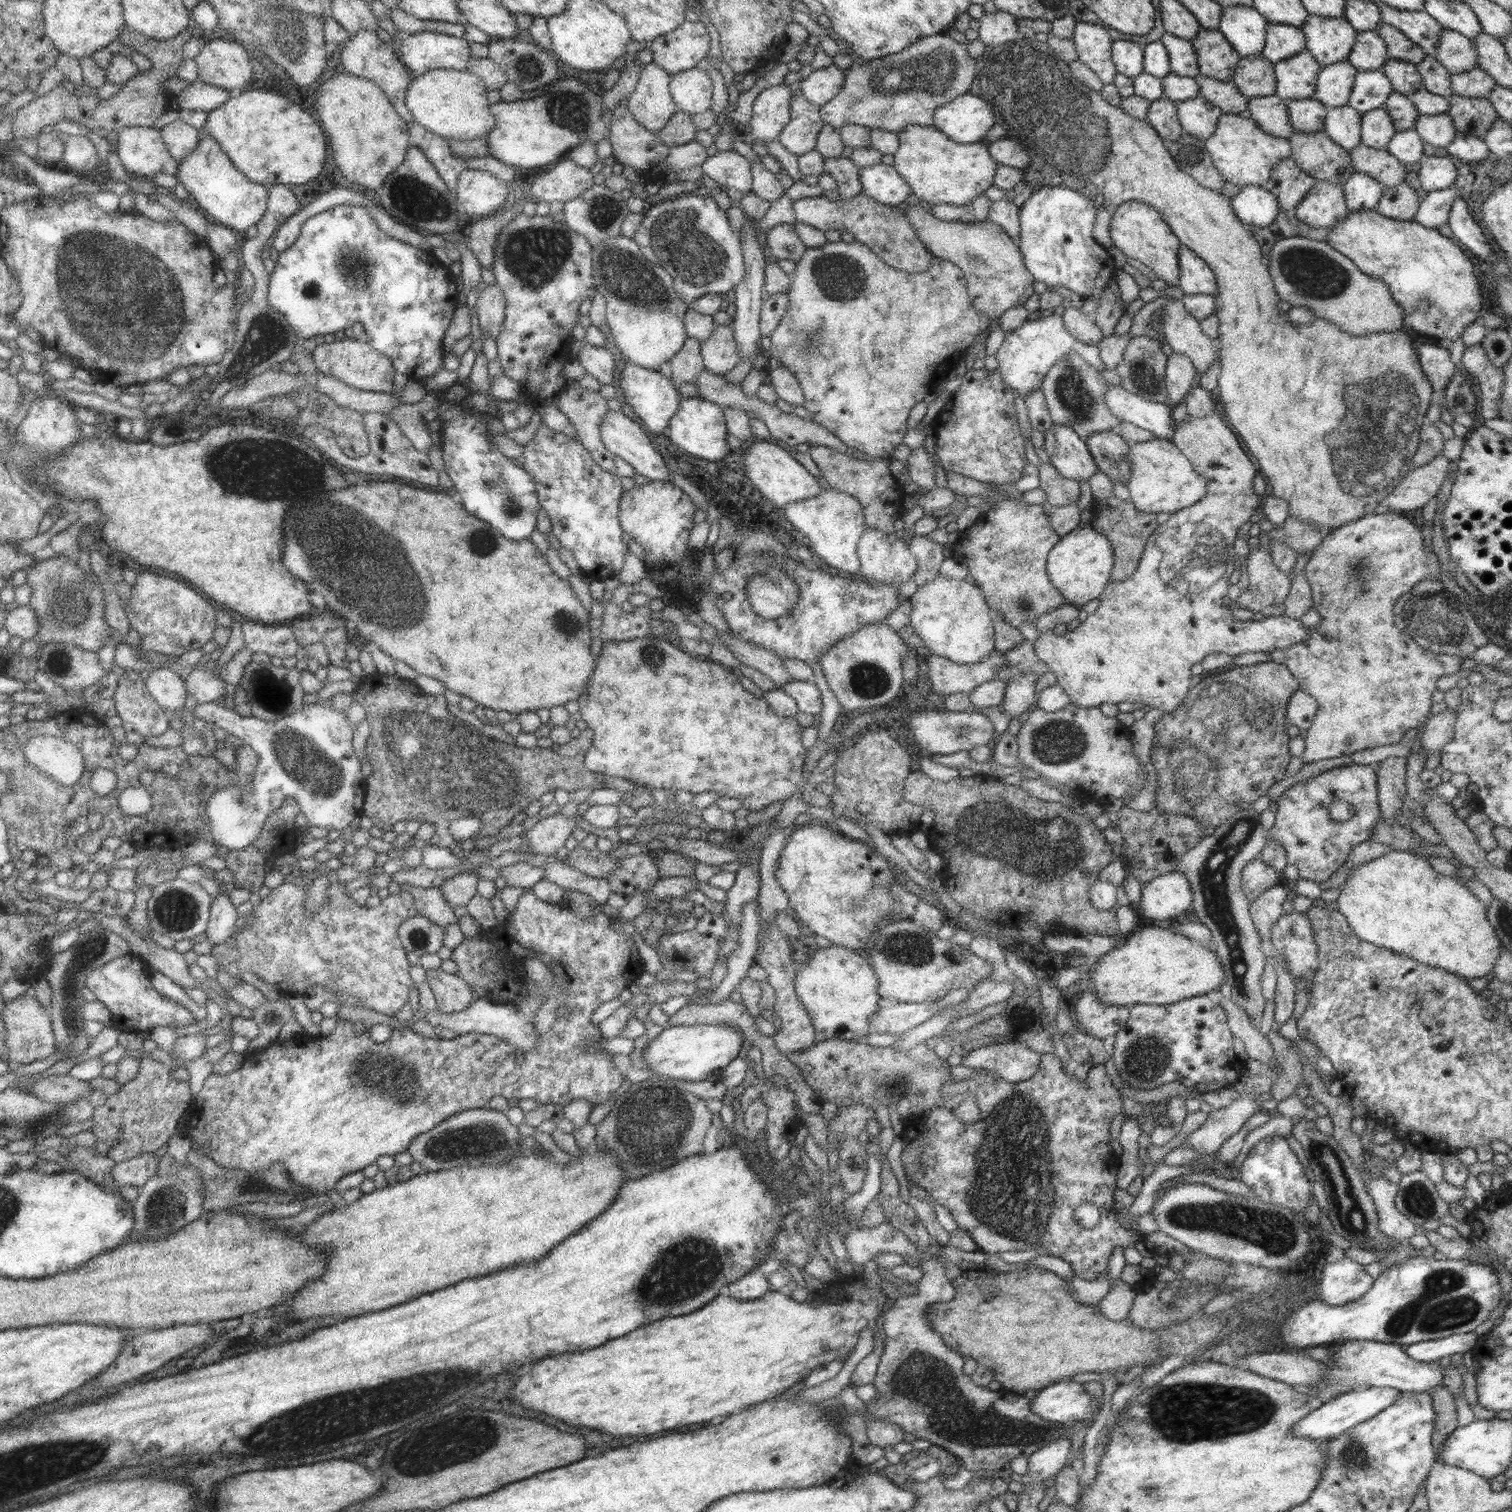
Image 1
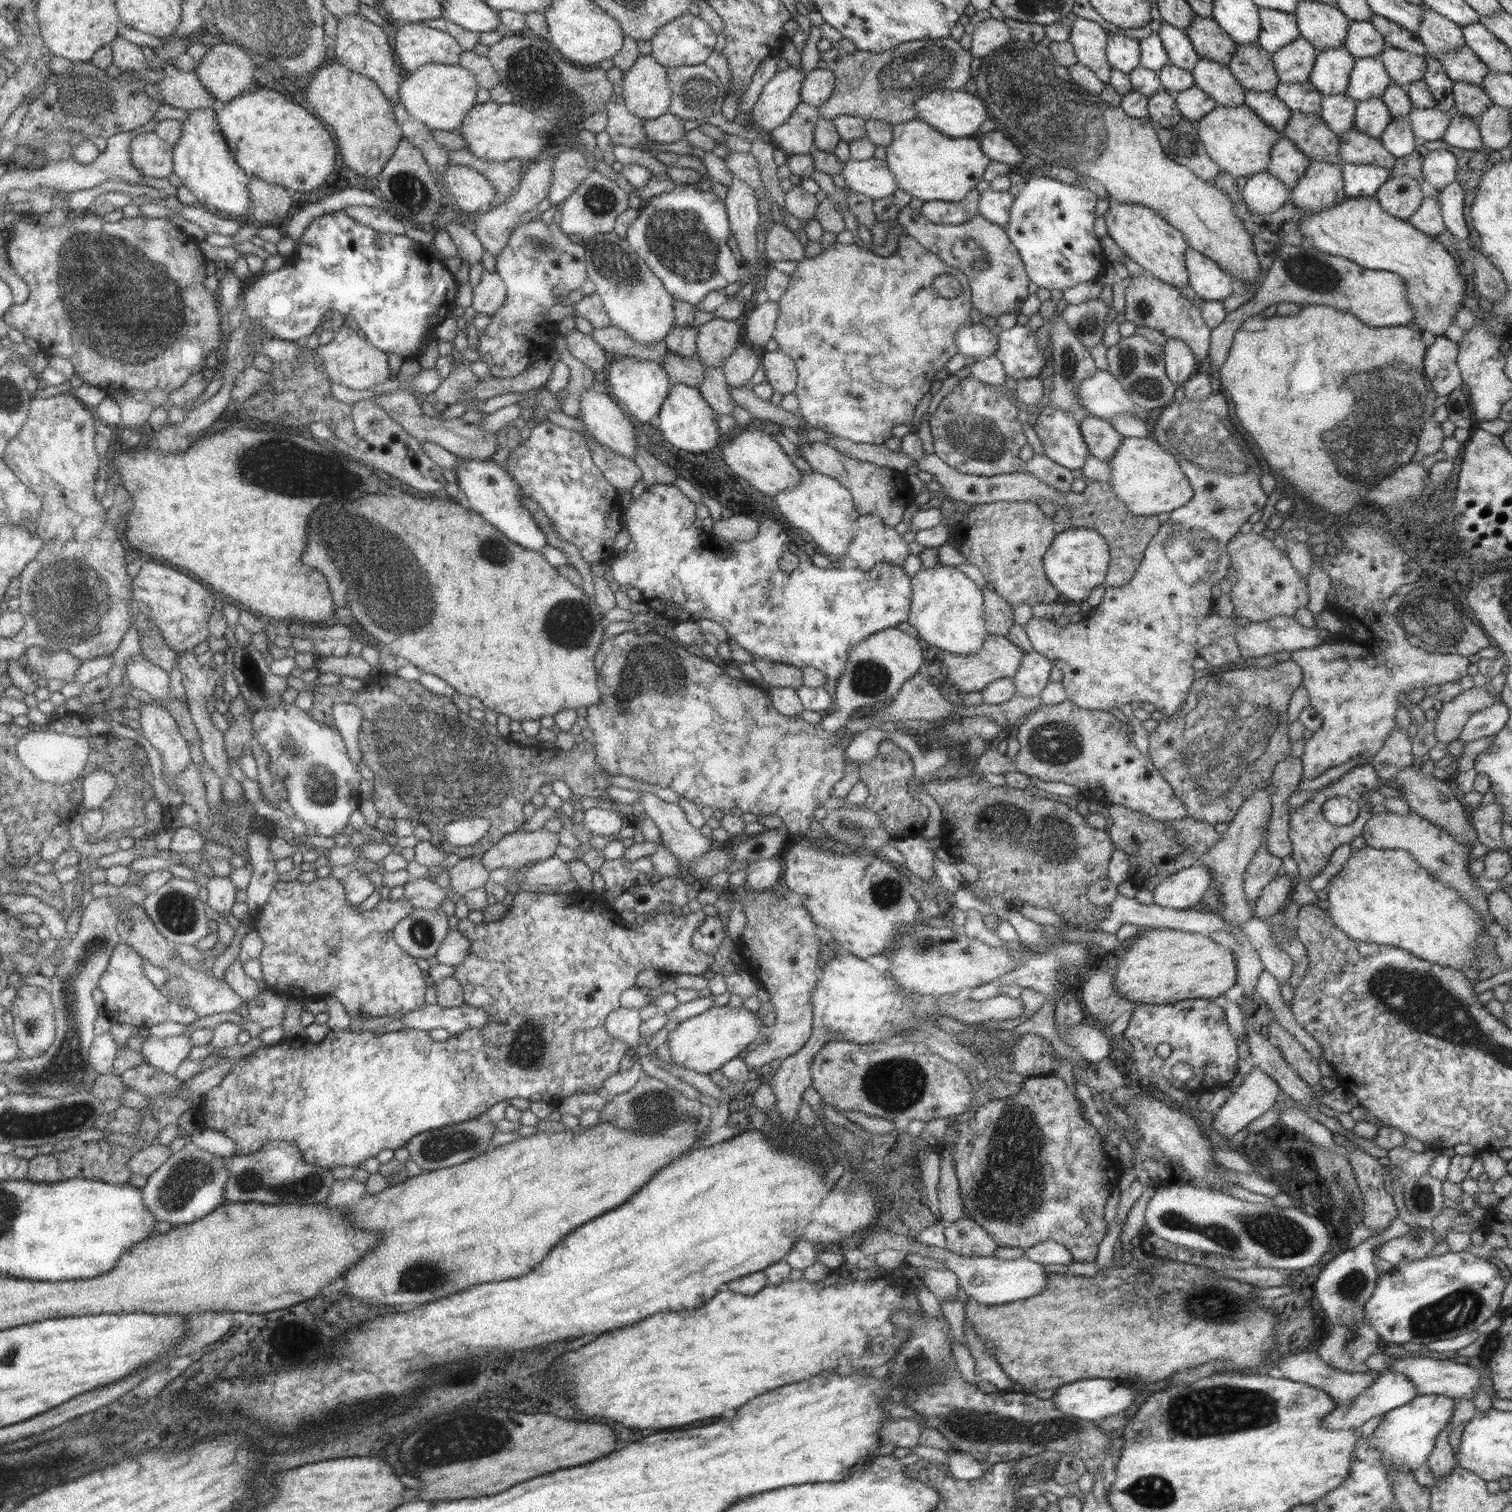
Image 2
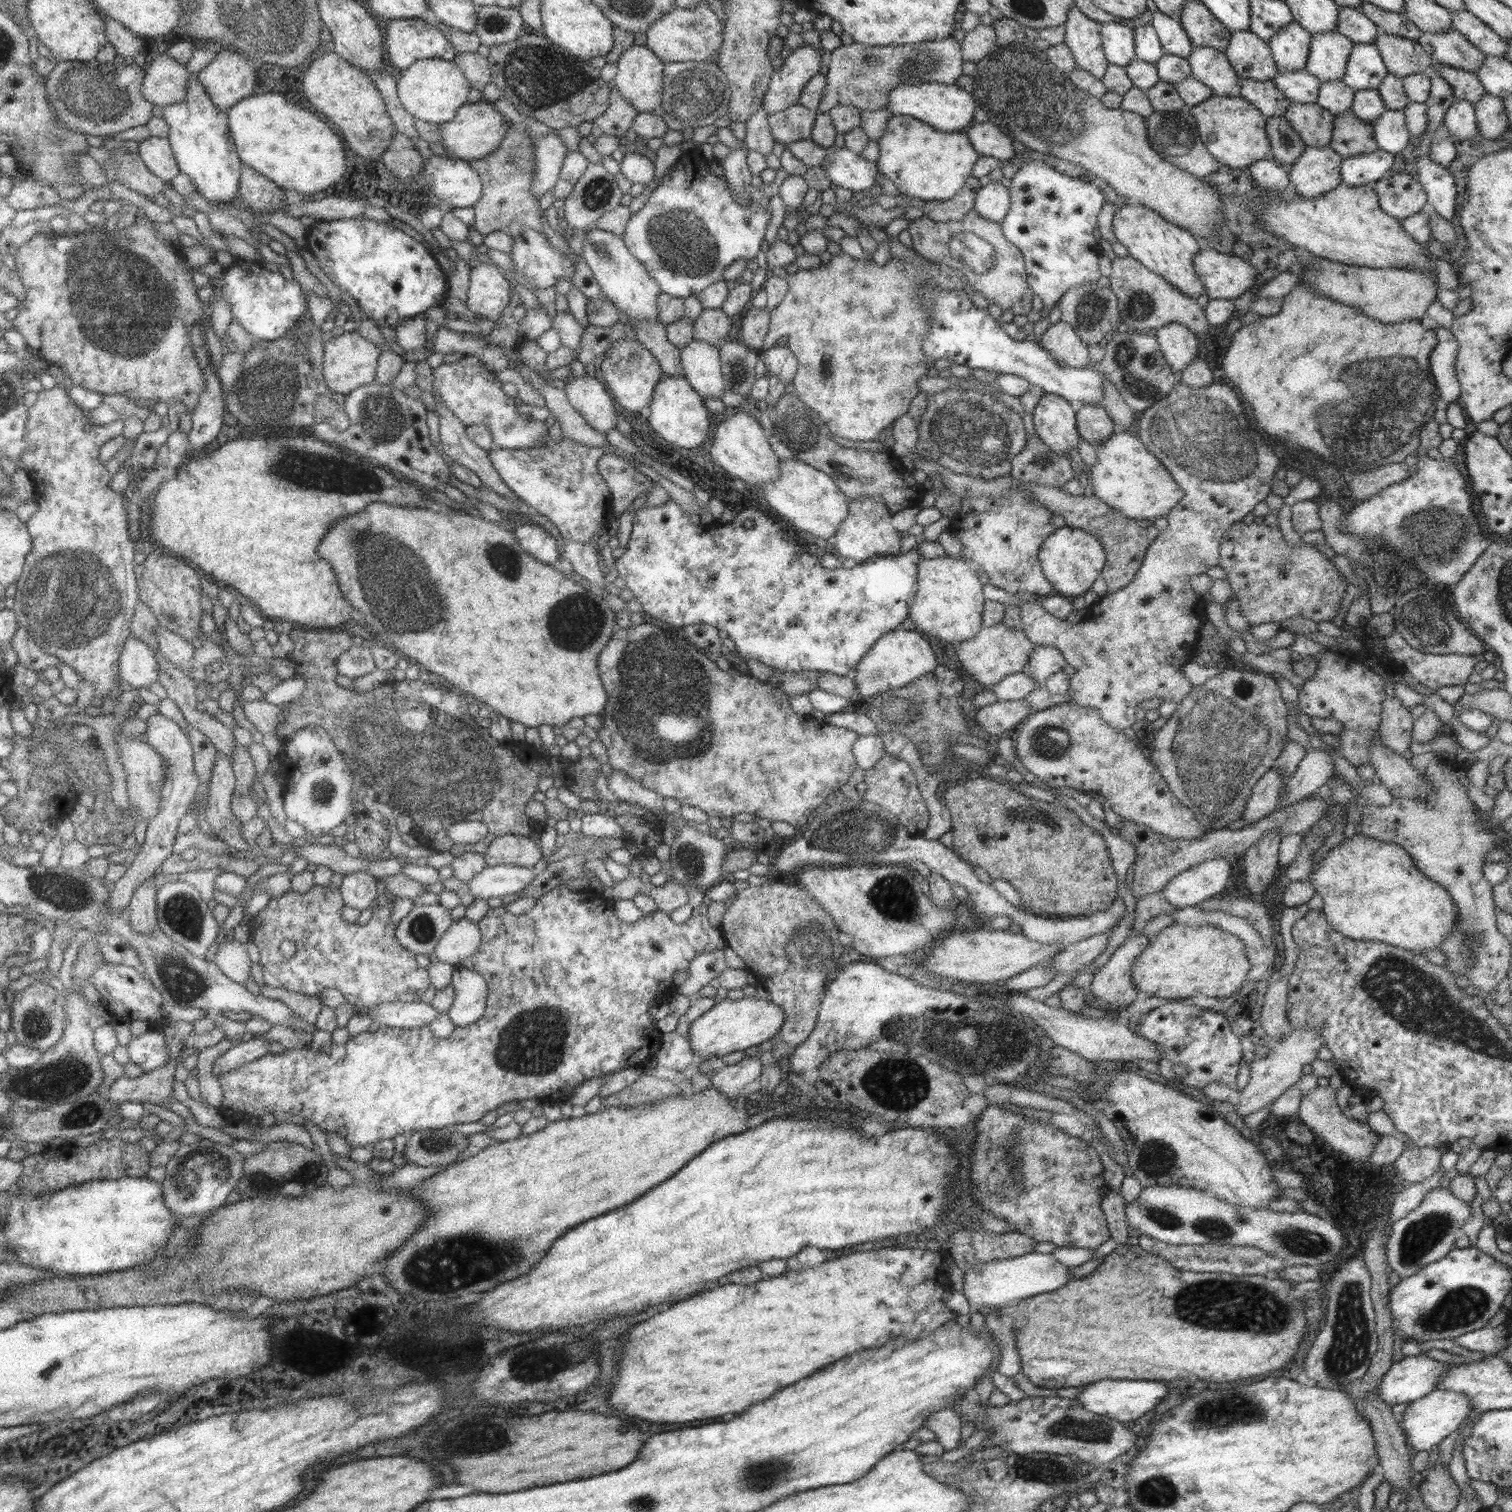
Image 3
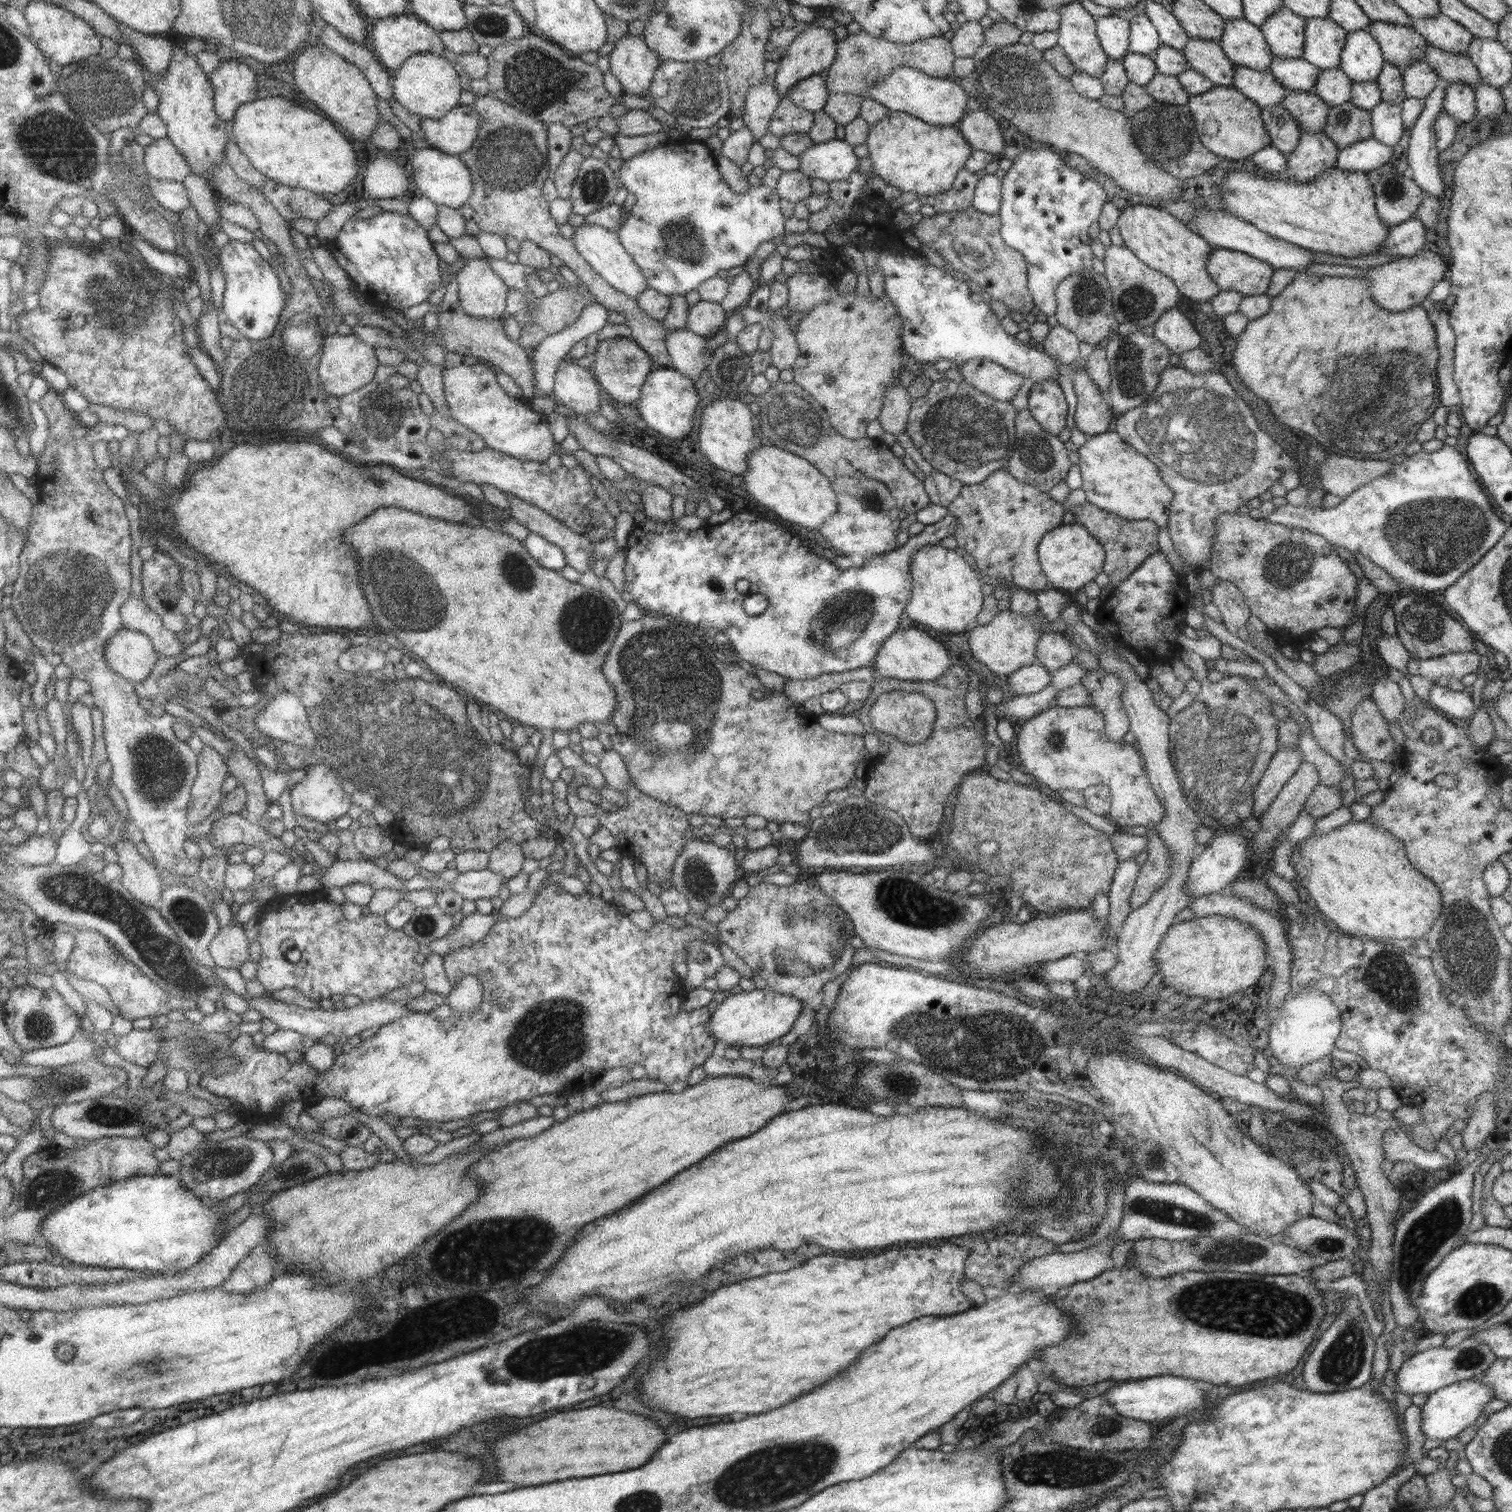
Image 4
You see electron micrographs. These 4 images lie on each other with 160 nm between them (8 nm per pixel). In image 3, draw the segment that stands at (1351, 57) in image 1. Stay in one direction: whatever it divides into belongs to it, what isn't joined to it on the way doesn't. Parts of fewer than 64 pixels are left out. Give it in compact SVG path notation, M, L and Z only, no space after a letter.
M1341 7L1337 16L1336 31L1352 43L1374 44L1379 29L1360 10Z

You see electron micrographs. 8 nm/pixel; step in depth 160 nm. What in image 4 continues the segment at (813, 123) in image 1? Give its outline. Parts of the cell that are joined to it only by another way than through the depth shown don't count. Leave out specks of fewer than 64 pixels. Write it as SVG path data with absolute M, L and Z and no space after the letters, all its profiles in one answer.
M787 96L783 97L772 112L768 131L773 136L785 136L799 132L805 134L809 132L814 121L814 113L803 110L795 106Z

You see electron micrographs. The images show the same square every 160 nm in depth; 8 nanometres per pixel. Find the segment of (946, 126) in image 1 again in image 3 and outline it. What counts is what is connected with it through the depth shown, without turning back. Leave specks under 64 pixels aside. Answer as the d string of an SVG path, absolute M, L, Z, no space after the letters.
M937 82L900 84L889 95L888 108L895 115L907 115L932 126L941 132L965 131L973 122L976 102L969 93L955 84Z

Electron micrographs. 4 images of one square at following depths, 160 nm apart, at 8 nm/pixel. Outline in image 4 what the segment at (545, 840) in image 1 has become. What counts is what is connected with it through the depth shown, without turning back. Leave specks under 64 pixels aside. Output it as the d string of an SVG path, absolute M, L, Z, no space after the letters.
M499 842L494 850L488 853L488 869L509 880L521 871L525 860L521 848L515 842Z

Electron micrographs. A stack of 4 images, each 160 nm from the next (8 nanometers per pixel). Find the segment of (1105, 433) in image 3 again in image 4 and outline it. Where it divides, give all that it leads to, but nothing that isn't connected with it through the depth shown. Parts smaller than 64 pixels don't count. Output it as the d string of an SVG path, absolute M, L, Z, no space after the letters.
M1083 366L1071 372L1071 378L1077 397L1075 428L1084 436L1099 435L1108 431L1109 424L1116 414L1110 410L1106 394L1095 387Z

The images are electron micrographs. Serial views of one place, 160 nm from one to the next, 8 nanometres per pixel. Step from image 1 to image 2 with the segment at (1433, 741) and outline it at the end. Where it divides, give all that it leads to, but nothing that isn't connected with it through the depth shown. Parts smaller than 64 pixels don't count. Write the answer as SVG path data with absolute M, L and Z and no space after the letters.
M1481 686L1462 690L1455 698L1440 704L1432 713L1436 741L1448 745L1460 736L1470 714L1493 703L1501 703L1500 697L1491 697Z

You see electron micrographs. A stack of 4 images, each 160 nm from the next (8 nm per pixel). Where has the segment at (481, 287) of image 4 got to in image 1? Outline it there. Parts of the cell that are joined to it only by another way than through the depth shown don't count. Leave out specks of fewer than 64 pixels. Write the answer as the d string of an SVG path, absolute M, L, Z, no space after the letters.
M486 285L479 292L474 306L480 332L485 332L491 339L499 334L504 319L504 296L497 285Z

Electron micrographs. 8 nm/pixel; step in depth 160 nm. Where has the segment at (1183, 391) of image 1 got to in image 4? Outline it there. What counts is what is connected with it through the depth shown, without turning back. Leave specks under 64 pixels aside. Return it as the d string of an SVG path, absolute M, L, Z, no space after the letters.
M1177 307L1163 312L1152 327L1152 335L1170 354L1179 355L1201 344L1201 336Z

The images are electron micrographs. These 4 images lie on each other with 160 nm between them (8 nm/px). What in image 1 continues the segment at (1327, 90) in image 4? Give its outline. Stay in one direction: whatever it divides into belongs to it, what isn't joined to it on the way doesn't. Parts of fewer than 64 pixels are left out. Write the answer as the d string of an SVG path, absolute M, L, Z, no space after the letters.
M1347 103L1339 108L1326 109L1323 131L1337 146L1347 152L1361 140L1361 115Z

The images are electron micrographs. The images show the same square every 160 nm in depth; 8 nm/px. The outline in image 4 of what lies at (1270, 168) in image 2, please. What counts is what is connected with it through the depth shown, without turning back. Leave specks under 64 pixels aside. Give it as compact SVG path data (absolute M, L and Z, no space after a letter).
M1280 104L1260 109L1266 133L1270 136L1270 145L1281 152L1289 154L1295 150L1302 130L1296 120Z

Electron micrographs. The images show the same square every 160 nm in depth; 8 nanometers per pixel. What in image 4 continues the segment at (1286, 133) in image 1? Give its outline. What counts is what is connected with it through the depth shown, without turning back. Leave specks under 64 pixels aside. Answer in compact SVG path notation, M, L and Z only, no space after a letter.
M1234 65L1232 87L1260 109L1280 104L1286 95L1286 88L1275 80L1269 70L1259 72L1239 65Z

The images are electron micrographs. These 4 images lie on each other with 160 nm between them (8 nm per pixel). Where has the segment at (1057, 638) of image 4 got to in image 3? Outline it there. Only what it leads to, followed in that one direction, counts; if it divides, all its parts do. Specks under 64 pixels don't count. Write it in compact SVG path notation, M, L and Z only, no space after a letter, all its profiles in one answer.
M1037 646L1031 651L1029 660L1022 670L1036 684L1043 686L1044 682L1056 672L1067 666L1059 651L1052 646Z

